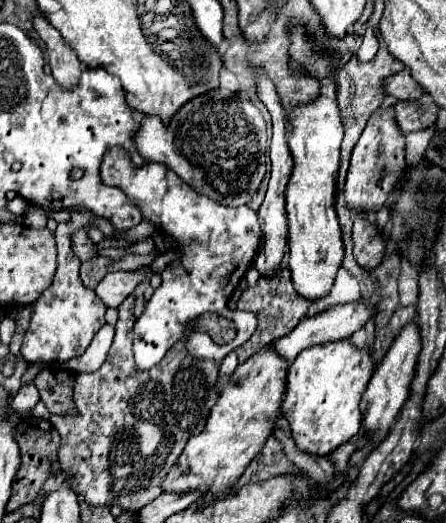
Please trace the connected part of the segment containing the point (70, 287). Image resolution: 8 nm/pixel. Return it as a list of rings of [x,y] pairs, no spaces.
[[[73,206],[71,210],[71,218],[67,222],[61,222],[55,230],[55,238],[57,238],[57,272],[53,276],[51,286],[31,304],[33,312],[31,312],[31,320],[29,320],[29,328],[25,330],[23,336],[23,346],[21,346],[21,354],[27,362],[65,362],[69,358],[81,356],[87,346],[91,344],[93,336],[97,334],[97,330],[105,324],[105,310],[107,306],[97,298],[97,294],[93,290],[87,290],[81,280],[79,280],[79,258],[73,254],[71,248],[71,236],[75,230],[79,228],[101,228],[101,232],[107,238],[113,238],[115,234],[123,234],[125,242],[139,242],[145,236],[153,234],[155,228],[149,226],[149,222],[141,222],[135,228],[129,230],[117,230],[109,220],[89,212],[87,208],[81,206]]]

